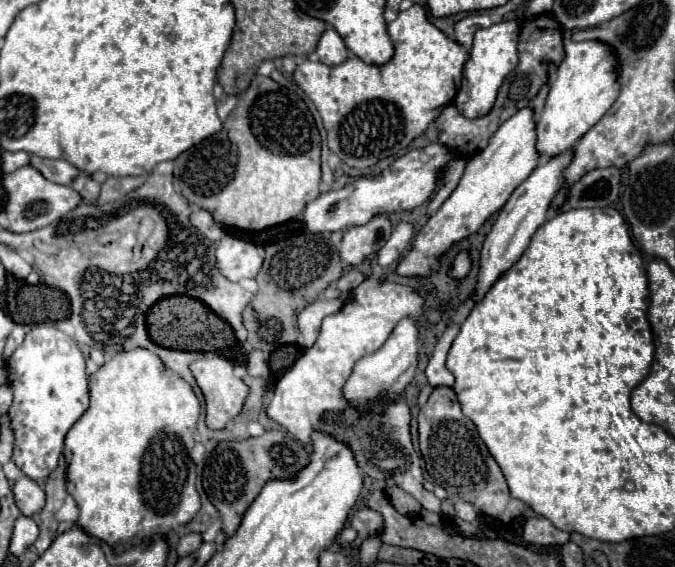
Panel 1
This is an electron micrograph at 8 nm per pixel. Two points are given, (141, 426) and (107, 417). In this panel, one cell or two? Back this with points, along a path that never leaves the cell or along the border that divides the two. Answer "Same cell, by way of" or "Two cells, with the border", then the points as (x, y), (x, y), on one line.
Same cell, by way of (135, 421)

